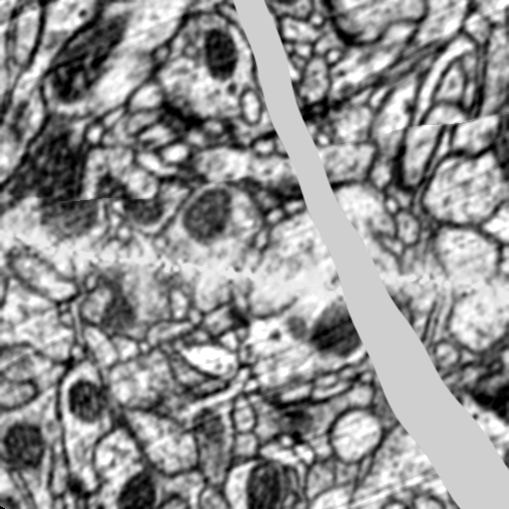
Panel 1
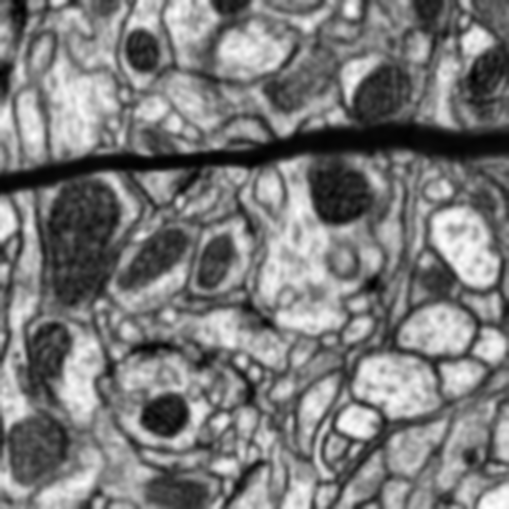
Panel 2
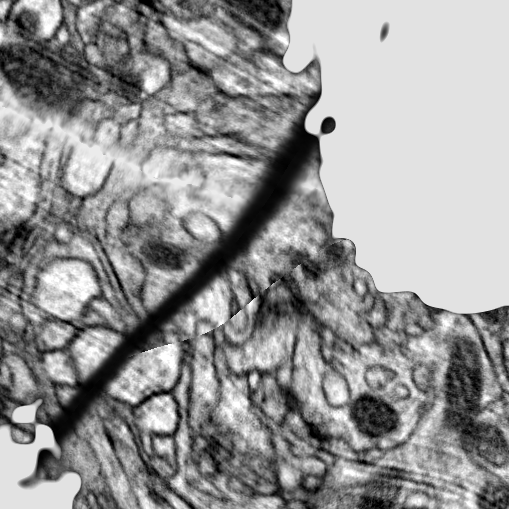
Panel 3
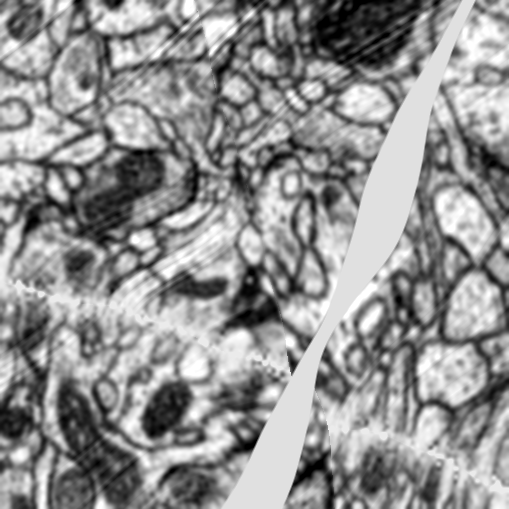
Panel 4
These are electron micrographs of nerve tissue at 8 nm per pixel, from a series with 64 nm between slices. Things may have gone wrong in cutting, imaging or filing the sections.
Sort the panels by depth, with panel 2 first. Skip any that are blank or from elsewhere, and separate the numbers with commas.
2, 1, 3, 4

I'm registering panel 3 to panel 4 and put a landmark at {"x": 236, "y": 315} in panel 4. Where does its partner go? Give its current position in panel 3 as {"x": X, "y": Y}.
{"x": 300, "y": 305}

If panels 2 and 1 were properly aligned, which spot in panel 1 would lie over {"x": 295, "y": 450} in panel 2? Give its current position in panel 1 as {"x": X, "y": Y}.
{"x": 408, "y": 62}

